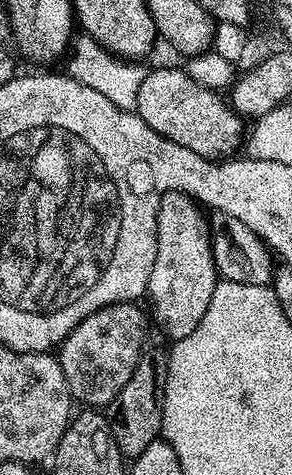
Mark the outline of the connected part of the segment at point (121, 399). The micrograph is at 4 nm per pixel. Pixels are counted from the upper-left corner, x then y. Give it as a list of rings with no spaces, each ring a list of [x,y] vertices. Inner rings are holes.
[[[149,348],[140,354],[130,383],[118,391],[118,395],[107,406],[106,416],[114,439],[125,458],[135,459],[161,436],[162,411],[164,410],[164,388],[168,378],[168,353],[165,350]]]

